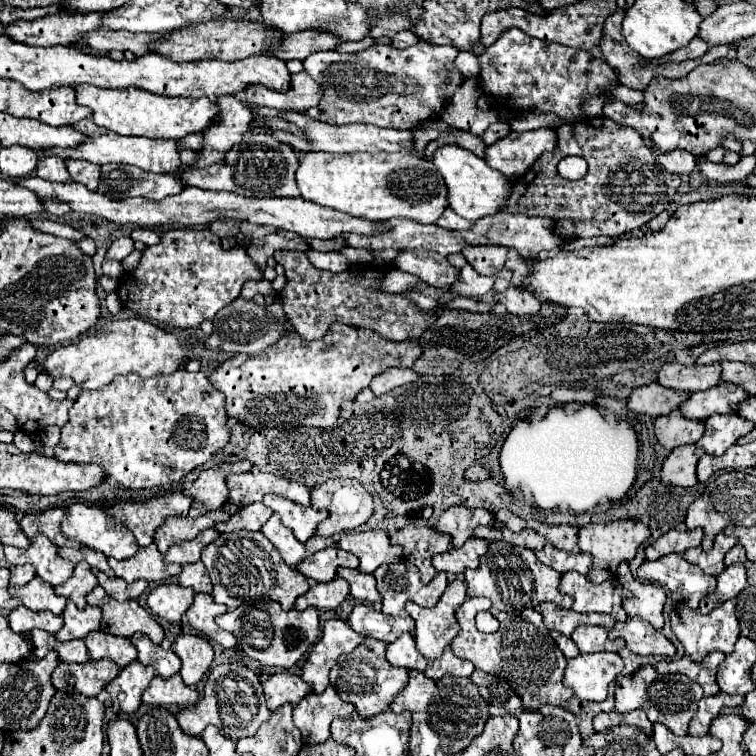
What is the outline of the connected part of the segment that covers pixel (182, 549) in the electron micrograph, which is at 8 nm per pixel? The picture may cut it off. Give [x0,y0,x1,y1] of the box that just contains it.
[165,529,219,565]

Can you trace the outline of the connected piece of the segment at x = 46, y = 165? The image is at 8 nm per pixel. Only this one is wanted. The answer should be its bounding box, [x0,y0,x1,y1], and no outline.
[37,157,71,183]

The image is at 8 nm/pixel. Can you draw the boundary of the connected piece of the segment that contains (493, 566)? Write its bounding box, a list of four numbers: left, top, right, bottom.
[463,541,573,611]

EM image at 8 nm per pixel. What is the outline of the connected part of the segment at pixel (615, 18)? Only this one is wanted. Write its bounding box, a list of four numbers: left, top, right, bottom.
[601,9,737,91]

